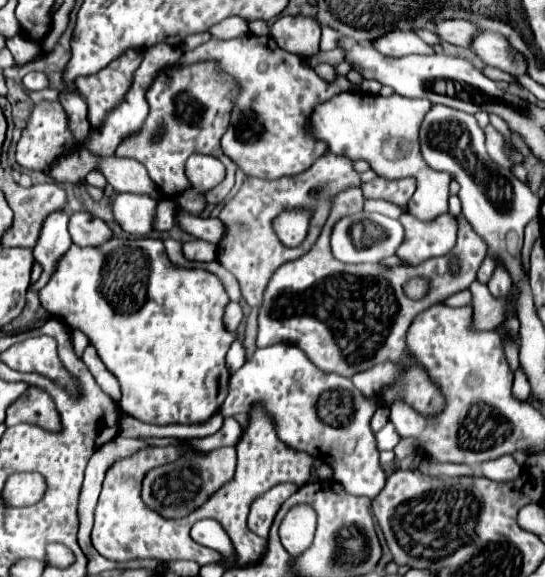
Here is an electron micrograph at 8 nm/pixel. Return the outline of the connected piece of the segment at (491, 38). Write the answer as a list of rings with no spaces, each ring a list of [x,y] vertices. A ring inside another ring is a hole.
[[[479,30],[473,36],[469,50],[475,52],[483,60],[483,64],[505,70],[513,76],[527,72],[527,64],[525,64],[523,56],[517,54],[501,34]]]

